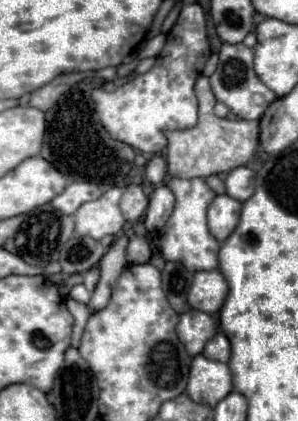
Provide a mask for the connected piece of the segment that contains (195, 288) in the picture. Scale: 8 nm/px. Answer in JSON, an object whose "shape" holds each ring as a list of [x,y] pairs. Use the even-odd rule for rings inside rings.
{"shape":[[[219,269],[213,271],[197,271],[195,281],[189,289],[189,305],[193,309],[205,313],[219,313],[225,297],[227,297],[227,281]]]}

